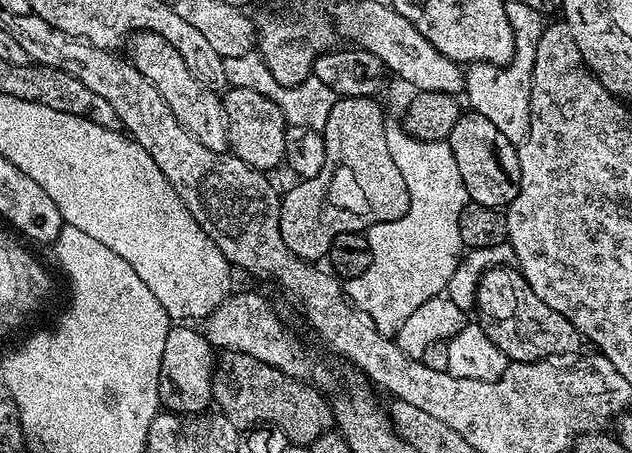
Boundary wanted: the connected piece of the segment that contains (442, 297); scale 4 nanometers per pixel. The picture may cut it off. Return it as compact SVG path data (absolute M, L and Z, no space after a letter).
M389 121L385 125L385 144L392 154L392 161L405 177L411 204L405 217L375 224L367 230L370 245L369 269L356 278L344 280L344 295L359 311L371 318L382 335L394 336L395 331L400 330L407 338L412 339L416 350L414 352L421 355L429 344L450 340L467 323L465 312L453 305L453 301L444 292L449 285L449 277L453 277L465 251L459 218L469 200L461 173L457 173L457 161L453 161L450 142L423 142L404 131L400 122Z

